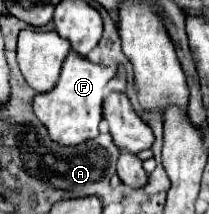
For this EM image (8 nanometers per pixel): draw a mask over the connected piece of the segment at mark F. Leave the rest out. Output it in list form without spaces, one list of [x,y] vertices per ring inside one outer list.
[[[73,50],[67,54],[55,88],[51,92],[37,94],[33,102],[37,118],[47,126],[49,136],[53,136],[55,142],[65,146],[75,146],[99,134],[99,122],[103,118],[103,100],[107,96],[105,86],[115,74],[117,66],[95,64]]]

